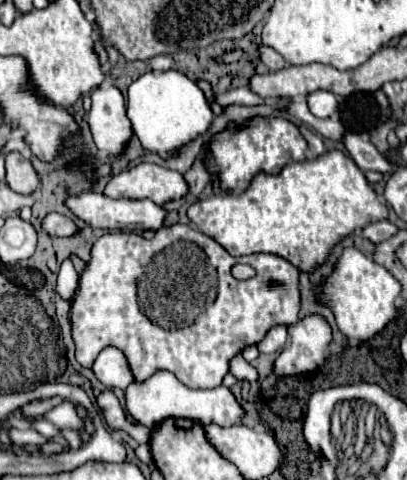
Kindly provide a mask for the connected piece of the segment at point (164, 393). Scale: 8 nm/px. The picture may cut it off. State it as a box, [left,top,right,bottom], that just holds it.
[125,371,243,427]

